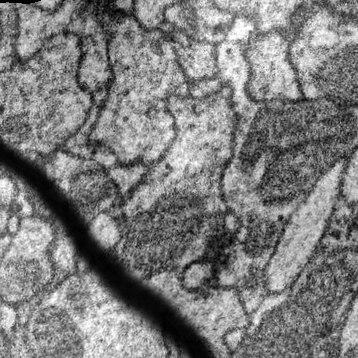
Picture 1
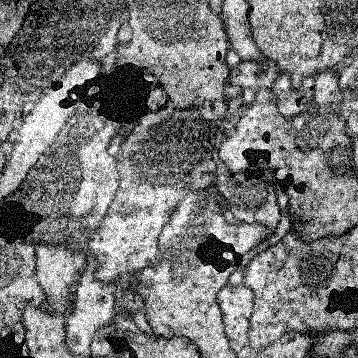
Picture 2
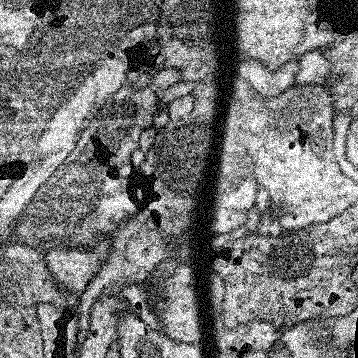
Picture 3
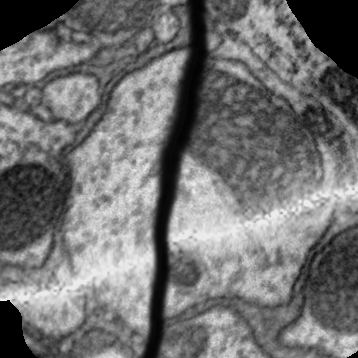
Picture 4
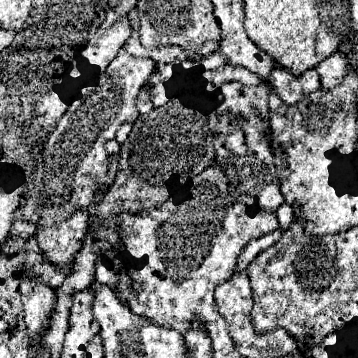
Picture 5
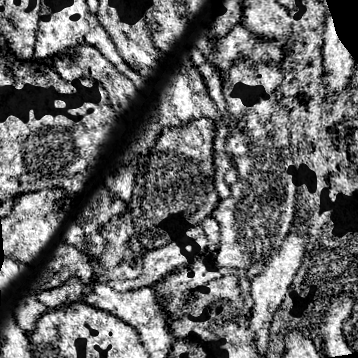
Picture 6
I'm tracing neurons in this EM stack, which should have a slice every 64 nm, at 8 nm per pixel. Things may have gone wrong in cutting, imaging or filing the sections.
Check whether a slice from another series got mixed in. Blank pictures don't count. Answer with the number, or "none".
4

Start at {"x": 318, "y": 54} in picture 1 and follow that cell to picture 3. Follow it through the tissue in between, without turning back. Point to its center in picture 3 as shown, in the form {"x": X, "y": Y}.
{"x": 20, "y": 276}

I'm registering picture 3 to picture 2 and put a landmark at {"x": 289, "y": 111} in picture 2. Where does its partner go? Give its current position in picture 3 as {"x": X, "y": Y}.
{"x": 266, "y": 100}

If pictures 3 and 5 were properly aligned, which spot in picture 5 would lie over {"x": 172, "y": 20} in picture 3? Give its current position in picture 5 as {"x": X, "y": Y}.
{"x": 142, "y": 9}

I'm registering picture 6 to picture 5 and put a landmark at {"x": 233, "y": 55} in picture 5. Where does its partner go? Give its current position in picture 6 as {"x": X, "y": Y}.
{"x": 138, "y": 299}

